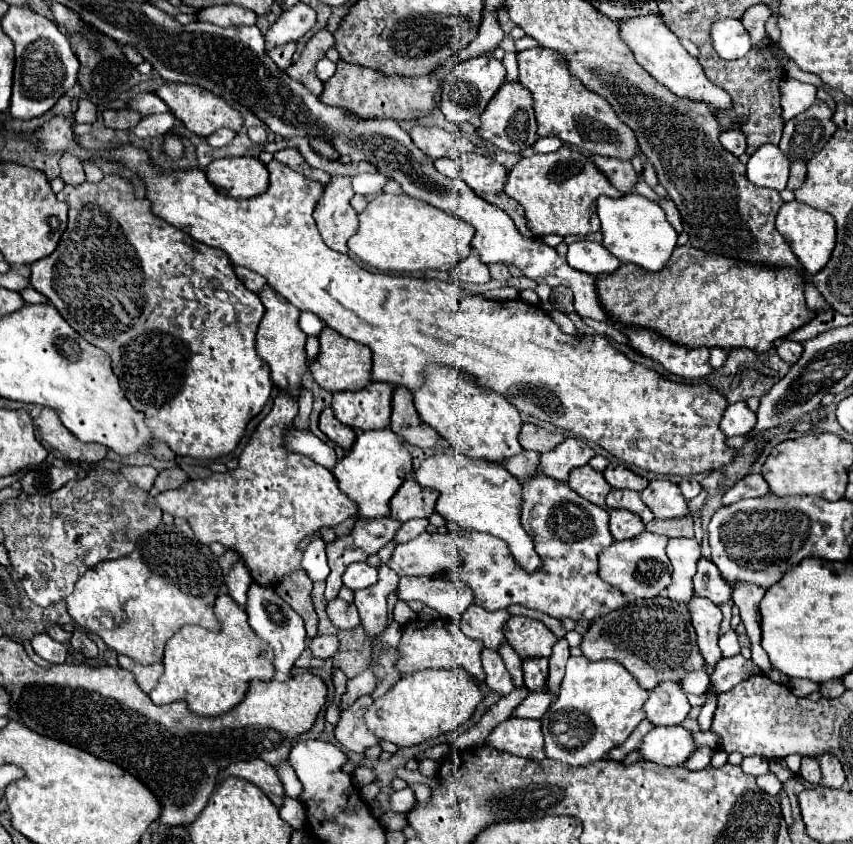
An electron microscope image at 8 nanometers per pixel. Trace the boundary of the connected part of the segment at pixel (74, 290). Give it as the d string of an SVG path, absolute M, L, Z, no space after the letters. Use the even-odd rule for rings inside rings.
M119 173L105 175L99 183L81 183L81 185L65 185L57 193L59 201L65 201L69 205L69 225L51 257L45 257L43 261L37 261L31 265L31 287L37 289L41 295L49 299L53 307L63 315L63 319L91 345L103 349L111 357L113 373L119 377L121 387L127 391L129 403L145 413L145 423L153 435L153 439L163 441L171 447L171 451L177 457L193 457L193 459L217 459L223 455L229 455L241 441L247 423L263 409L265 401L271 395L273 381L269 365L257 355L255 351L255 335L257 327L263 319L263 303L261 299L249 291L233 273L233 263L229 261L227 253L215 247L207 247L195 239L191 239L189 233L173 227L171 223L159 219L151 213L151 201L149 199L137 199L131 181L121 177ZM211 279L217 279L213 283Z

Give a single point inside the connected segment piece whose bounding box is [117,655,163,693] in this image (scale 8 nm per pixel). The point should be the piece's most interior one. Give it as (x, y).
(146, 677)

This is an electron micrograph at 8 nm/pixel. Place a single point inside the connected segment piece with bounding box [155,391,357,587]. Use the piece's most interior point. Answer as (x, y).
(261, 510)

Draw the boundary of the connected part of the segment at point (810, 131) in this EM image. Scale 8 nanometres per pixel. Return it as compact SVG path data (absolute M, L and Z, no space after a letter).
M817 101L805 113L789 119L779 143L783 155L789 161L807 163L835 133L837 127L831 123L831 115L833 111L823 101Z

